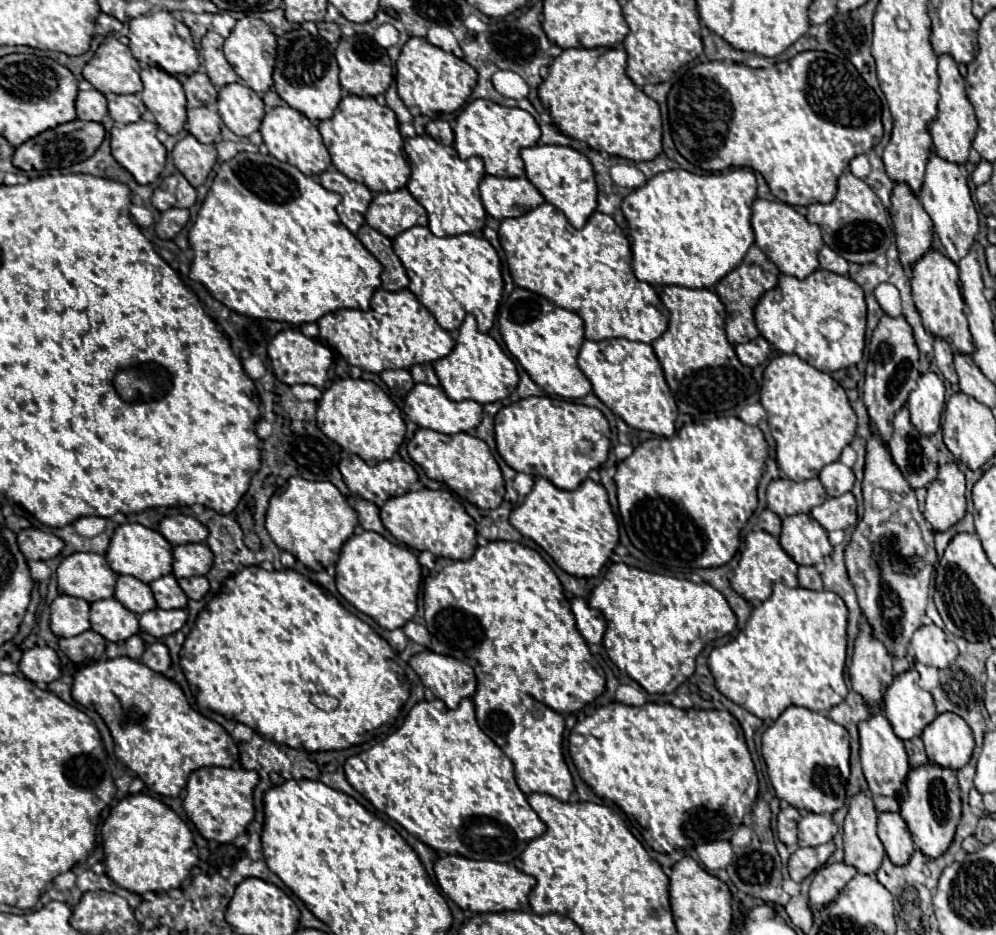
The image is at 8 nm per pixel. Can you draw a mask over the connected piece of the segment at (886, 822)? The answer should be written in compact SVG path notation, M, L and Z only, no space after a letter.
M900 812L878 814L878 838L882 840L886 854L894 864L906 864L910 860L914 842Z

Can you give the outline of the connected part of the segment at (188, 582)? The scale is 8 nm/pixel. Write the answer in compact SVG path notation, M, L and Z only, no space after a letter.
M204 576L180 578L178 584L180 584L180 588L184 590L184 594L186 594L188 598L192 598L192 600L202 600L202 598L208 594L208 590L210 590L208 580L206 580Z

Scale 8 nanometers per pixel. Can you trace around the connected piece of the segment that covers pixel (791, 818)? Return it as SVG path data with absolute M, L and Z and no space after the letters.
M784 806L778 814L778 838L790 846L790 844L796 844L798 838L796 838L796 824L800 820L800 812L792 806Z

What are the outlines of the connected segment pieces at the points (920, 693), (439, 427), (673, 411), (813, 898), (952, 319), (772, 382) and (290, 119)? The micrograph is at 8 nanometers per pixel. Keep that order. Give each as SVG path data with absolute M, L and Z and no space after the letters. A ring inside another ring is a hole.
M914 666L906 672L894 676L892 684L886 688L884 714L890 720L894 732L902 740L920 736L924 726L936 718L936 708L932 694L918 686L920 674Z
M416 384L406 400L404 400L404 414L418 426L422 428L430 428L442 434L458 434L458 432L470 432L474 430L480 420L482 420L482 406L474 400L462 400L462 402L454 402L450 400L444 390L440 386L430 386L430 384Z
M624 338L618 342L624 348L618 343L613 344L613 339L610 339L602 352L604 342L586 340L578 354L578 368L592 382L592 392L614 414L618 414L630 428L646 430L646 432L670 438L676 432L674 422L678 416L678 408L676 408L674 396L670 394L670 388L664 380L662 366L660 366L652 346L644 344L644 342L630 342ZM613 360L617 360L615 362L618 364L610 364ZM621 360L622 362L620 362Z
M844 862L824 864L816 870L810 884L810 908L818 912L822 906L832 902L856 872L854 866L846 866Z
M930 248L912 264L910 288L912 288L912 300L916 304L916 310L922 316L926 330L950 342L954 352L972 354L974 344L972 344L972 336L970 336L968 322L966 322L966 304L962 298L956 264L948 256L944 256L940 250Z
M794 354L774 356L764 368L764 378L760 386L760 404L768 416L768 428L776 442L776 462L778 468L794 482L816 478L826 464L832 464L840 458L844 446L854 440L856 434L856 414L850 408L844 388L826 372L812 368L808 362L800 360Z
M276 106L276 108L266 110L266 116L262 118L262 124L260 124L260 134L262 134L264 144L268 146L268 152L274 158L296 166L306 176L322 174L330 166L330 154L322 142L318 128L302 112L290 106Z

